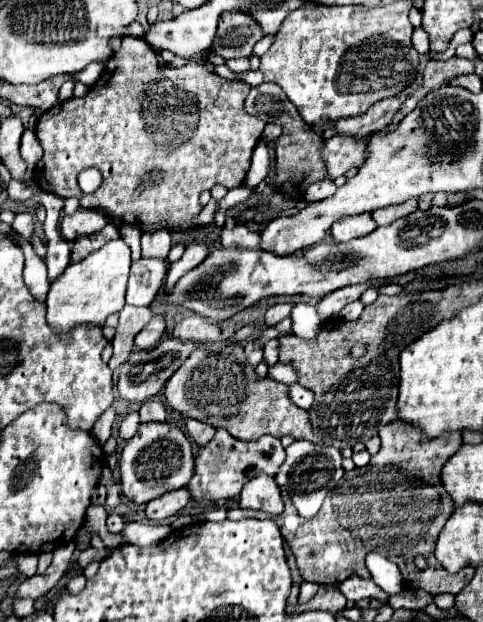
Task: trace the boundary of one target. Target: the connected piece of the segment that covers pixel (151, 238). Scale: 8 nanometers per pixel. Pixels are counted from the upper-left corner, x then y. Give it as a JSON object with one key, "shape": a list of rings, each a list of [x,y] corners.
{"shape":[[[166,229],[142,233],[142,257],[166,259],[170,247],[172,247],[172,239],[170,239],[170,233]]]}

